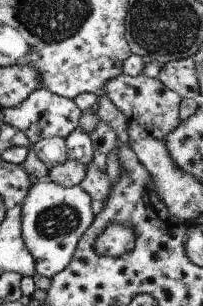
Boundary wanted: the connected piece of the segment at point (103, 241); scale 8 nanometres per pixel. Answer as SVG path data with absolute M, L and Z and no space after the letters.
M117 222L109 224L103 234L99 234L93 244L93 250L101 256L119 258L135 248L135 232L131 226L121 226Z

